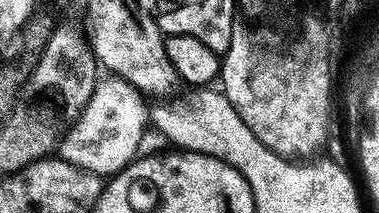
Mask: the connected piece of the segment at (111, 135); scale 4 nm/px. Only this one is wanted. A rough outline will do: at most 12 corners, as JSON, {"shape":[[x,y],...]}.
{"shape":[[96,80],[57,141],[62,160],[114,175],[136,160],[144,94]]}

